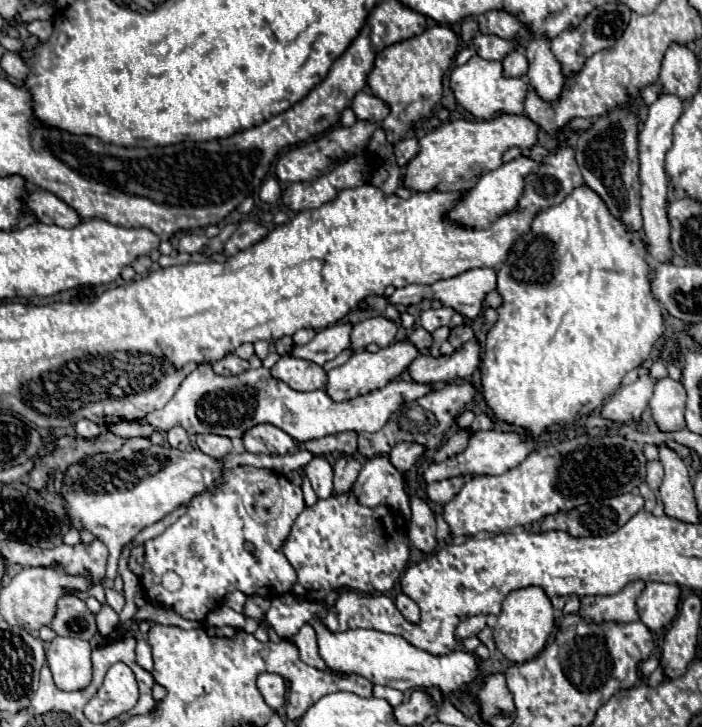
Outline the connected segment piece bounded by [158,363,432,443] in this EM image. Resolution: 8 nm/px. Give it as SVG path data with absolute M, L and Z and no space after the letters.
M198 365L180 385L176 395L166 403L166 407L158 413L162 417L162 423L166 425L180 425L190 435L196 433L216 433L224 437L240 437L244 429L250 429L258 423L272 423L278 429L286 431L292 439L304 443L310 439L320 439L324 435L342 433L342 431L380 431L388 417L400 409L404 403L410 403L414 399L420 399L432 391L432 385L428 383L416 383L416 381L404 381L394 379L386 387L376 389L368 395L360 395L352 401L334 403L324 391L314 393L300 393L284 385L282 381L276 381L270 377L270 371L260 369L248 369L236 377L220 377L212 373L210 365Z

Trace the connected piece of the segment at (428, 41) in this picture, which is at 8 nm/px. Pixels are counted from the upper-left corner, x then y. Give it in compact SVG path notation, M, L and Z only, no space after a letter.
M440 25L426 29L418 37L400 41L396 45L390 45L390 47L378 51L376 61L374 61L374 69L368 75L368 87L370 87L372 95L376 95L378 99L382 99L390 107L388 117L382 121L382 129L386 131L390 143L398 143L404 137L404 133L410 129L412 123L416 123L416 121L420 121L420 119L424 119L424 117L430 115L432 107L442 97L442 75L450 67L456 51L458 51L458 37L456 37L456 33L450 27L440 27Z

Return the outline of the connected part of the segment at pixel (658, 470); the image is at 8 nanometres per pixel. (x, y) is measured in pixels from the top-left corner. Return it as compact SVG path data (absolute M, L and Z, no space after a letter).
M648 461L646 463L646 469L648 469L648 475L646 475L646 483L650 485L650 489L656 493L660 483L662 483L662 477L664 477L664 469L658 461Z

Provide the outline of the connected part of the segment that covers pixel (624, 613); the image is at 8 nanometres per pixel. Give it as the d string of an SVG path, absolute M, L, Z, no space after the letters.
M634 581L616 595L584 597L578 613L584 619L590 617L592 621L622 621L622 623L636 621L638 619L636 597L642 593L644 585L646 585L644 581Z

